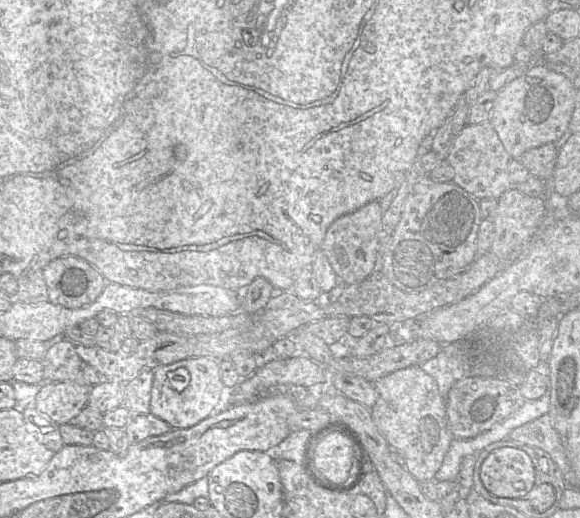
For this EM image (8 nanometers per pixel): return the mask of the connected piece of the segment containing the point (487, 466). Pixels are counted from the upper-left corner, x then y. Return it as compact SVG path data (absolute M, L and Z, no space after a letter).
M512 446L492 451L481 465L480 477L486 489L499 497L525 497L535 484L531 458Z

